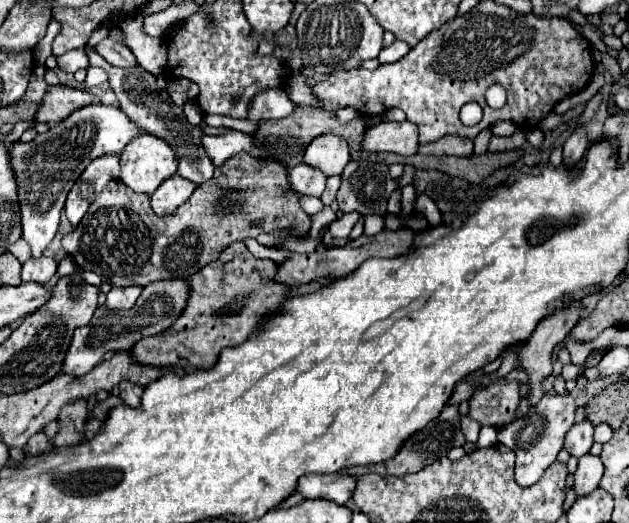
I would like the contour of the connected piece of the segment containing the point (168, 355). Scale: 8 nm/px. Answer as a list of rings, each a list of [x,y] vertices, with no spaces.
[[[244,242],[230,244],[214,264],[188,278],[192,292],[186,310],[166,332],[134,344],[134,360],[146,366],[212,368],[222,348],[242,344],[264,322],[266,314],[280,308],[288,288],[274,282],[276,270],[276,262],[254,258]]]

